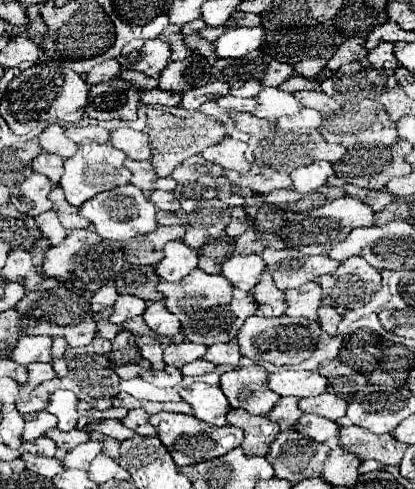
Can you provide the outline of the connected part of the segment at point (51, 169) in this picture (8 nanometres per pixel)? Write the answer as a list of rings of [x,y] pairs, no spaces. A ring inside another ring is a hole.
[[[41,153],[31,161],[31,169],[35,173],[49,177],[49,181],[53,185],[57,185],[61,179],[61,173],[63,173],[63,159],[57,155],[51,155],[51,153]]]

